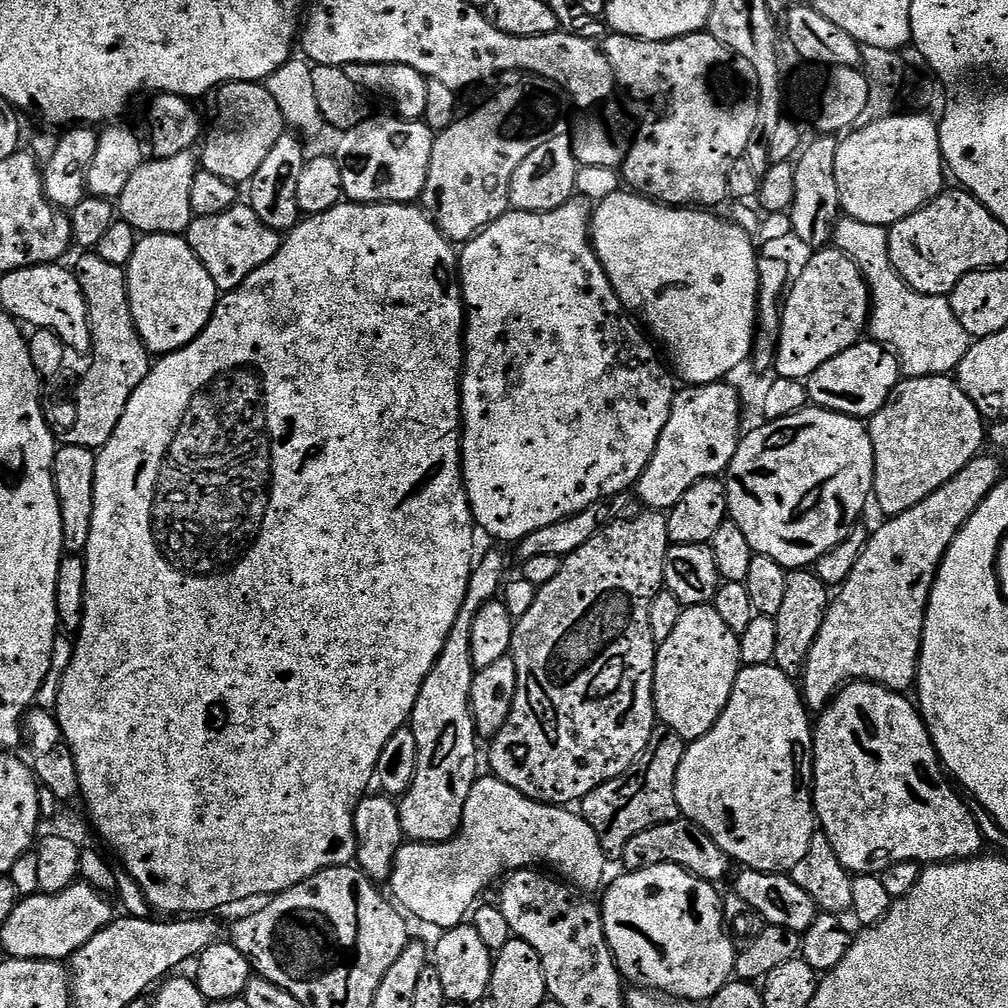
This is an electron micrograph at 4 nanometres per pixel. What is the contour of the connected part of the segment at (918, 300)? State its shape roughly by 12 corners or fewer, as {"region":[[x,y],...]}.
{"region":[[841,219],[868,284],[870,336],[905,377],[959,369],[973,337],[947,296],[894,270],[888,228]]}

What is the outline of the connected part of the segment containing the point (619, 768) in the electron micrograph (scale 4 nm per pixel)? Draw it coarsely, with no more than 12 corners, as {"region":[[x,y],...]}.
{"region":[[668,518],[601,527],[515,621],[491,775],[572,806],[653,743]]}

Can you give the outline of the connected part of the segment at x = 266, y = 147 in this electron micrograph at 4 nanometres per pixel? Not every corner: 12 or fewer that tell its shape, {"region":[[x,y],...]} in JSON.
{"region":[[267,87],[215,96],[203,171],[247,185],[285,136]]}

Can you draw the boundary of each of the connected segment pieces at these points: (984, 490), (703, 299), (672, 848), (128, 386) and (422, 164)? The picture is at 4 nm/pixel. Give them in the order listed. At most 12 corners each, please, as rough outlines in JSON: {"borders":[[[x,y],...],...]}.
{"borders":[[[981,454],[866,540],[802,695],[917,683],[944,555],[1001,479]],[[621,190],[592,246],[688,386],[756,339],[758,248]],[[683,818],[634,834],[622,853],[629,872],[682,866],[698,878],[726,879],[722,846]],[[74,265],[92,329],[74,444],[104,447],[150,353],[125,269]],[[361,119],[343,133],[344,196],[410,204],[436,136],[423,119]]]}

